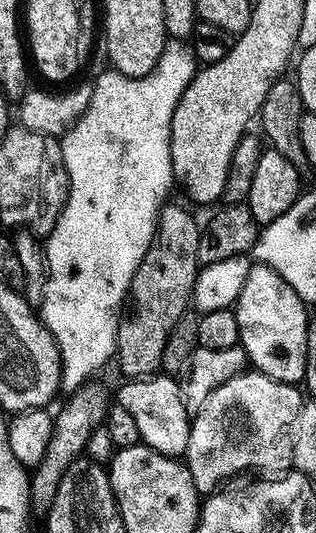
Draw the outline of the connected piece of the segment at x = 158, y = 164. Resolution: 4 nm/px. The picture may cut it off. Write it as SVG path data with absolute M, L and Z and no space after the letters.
M184 40L165 41L164 51L158 60L158 64L154 64L154 68L150 72L146 72L146 76L131 78L121 74L115 68L108 68L105 74L97 76L96 82L91 83L92 95L86 112L82 112L82 116L72 125L72 129L62 135L60 147L68 173L68 198L64 201L62 212L58 216L51 234L46 239L46 273L48 279L44 285L44 302L38 308L38 314L44 323L44 327L52 333L52 339L56 342L56 348L60 353L60 385L64 390L68 389L68 392L75 392L87 385L88 382L93 381L99 375L96 373L108 361L110 363L113 361L116 352L116 332L120 323L122 307L128 297L132 277L138 268L138 264L142 264L142 260L152 243L152 237L156 235L156 219L160 213L160 207L165 205L167 199L164 197L167 196L168 189L174 186L171 166L171 121L174 120L175 108L177 108L179 100L182 99L182 94L186 92L187 86L191 84L191 80L197 71L196 55L193 54L191 45Z

